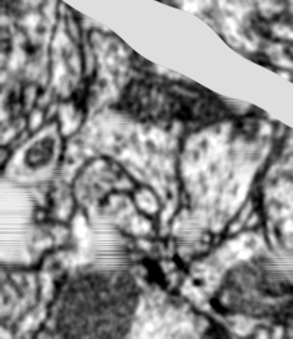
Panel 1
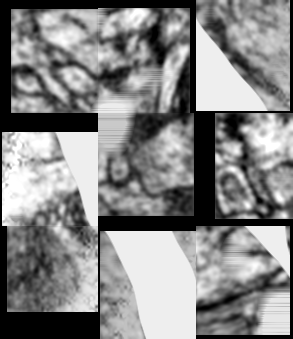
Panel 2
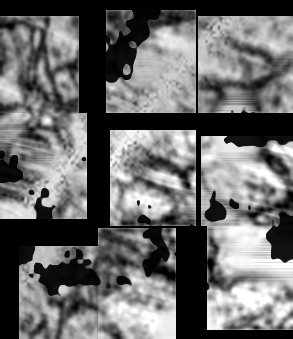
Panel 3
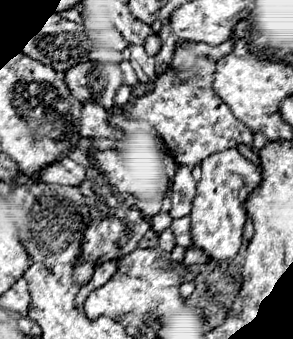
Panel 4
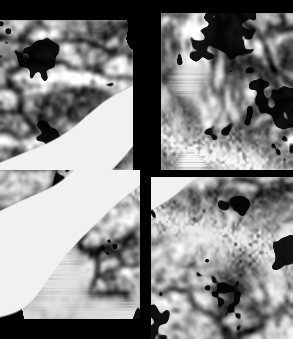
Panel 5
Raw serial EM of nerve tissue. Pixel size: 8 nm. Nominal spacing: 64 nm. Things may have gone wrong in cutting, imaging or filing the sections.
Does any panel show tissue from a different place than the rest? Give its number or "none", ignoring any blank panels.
none

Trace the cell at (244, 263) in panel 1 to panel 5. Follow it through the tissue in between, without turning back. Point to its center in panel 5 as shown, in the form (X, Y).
(186, 34)

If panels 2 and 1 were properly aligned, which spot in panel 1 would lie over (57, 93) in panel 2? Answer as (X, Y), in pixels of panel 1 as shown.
(161, 223)

